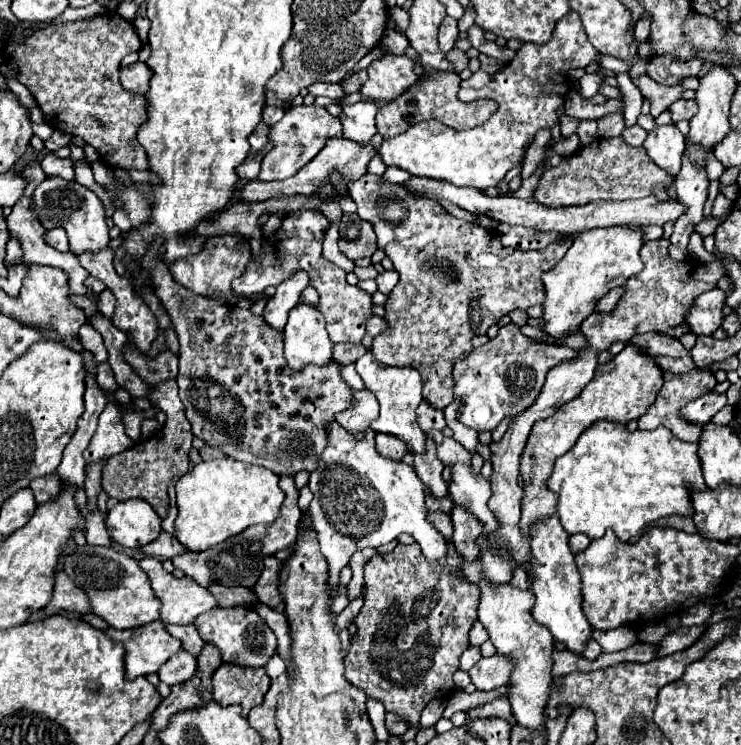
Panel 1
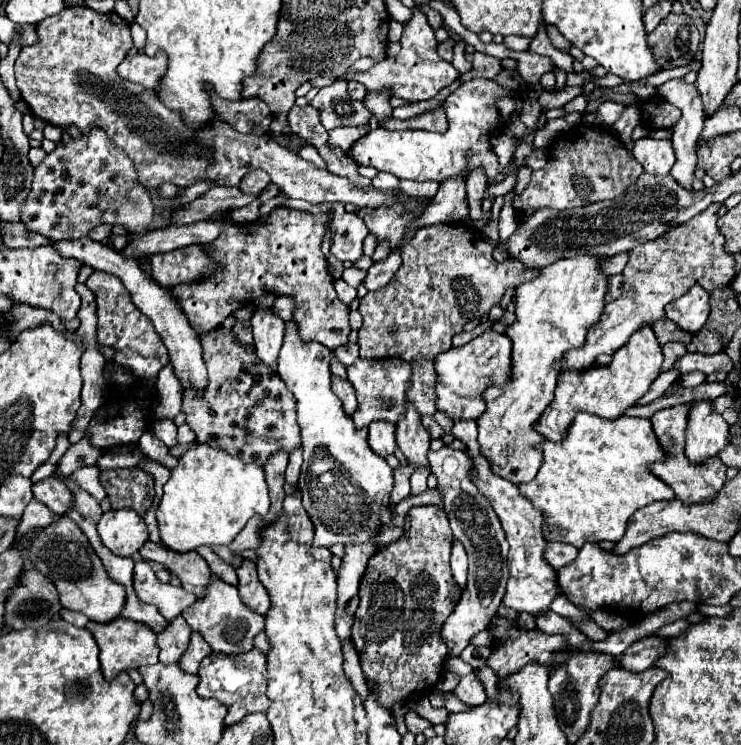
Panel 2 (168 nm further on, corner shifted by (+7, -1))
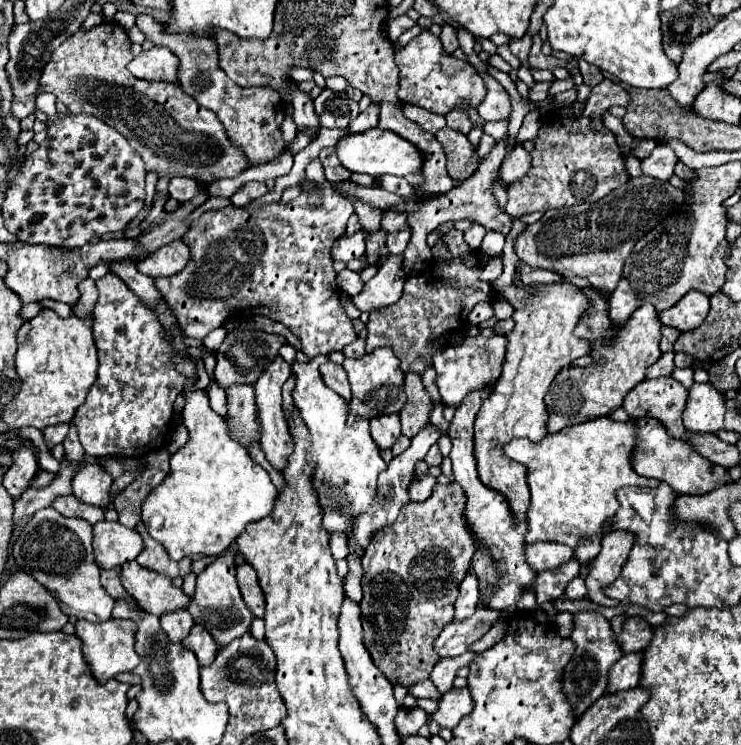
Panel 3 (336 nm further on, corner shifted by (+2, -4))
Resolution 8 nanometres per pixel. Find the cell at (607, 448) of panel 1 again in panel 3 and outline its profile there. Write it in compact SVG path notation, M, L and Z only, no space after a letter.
M595 418L583 424L567 426L561 432L547 434L541 442L531 440L511 440L505 446L509 458L519 460L527 466L529 476L527 484L531 490L531 506L527 510L529 532L525 536L527 542L559 542L567 544L573 550L579 546L581 540L587 540L595 534L605 536L607 522L617 514L621 508L617 500L617 490L623 486L659 486L661 482L655 478L643 478L633 470L633 450L639 440L639 426L635 422L617 422L613 418Z

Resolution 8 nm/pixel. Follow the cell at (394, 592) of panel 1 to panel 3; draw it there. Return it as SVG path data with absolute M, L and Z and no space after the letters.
M451 482L447 486L435 484L433 494L419 504L405 504L399 518L393 526L381 530L373 536L367 552L363 554L363 600L361 600L361 618L363 618L363 640L373 662L381 672L391 680L391 684L401 684L409 690L411 684L423 682L429 678L439 656L435 656L433 642L435 636L443 630L445 624L453 620L453 604L459 594L459 584L469 570L475 544L471 534L467 534L463 518L463 488Z

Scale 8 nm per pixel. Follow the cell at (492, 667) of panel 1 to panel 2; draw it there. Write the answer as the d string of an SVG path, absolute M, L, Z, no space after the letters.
M470 673L470 675L462 677L462 681L458 683L458 687L454 689L454 695L456 695L462 703L472 705L472 707L480 705L480 701L482 701L482 699L486 699L484 687L482 687L482 683L476 679L476 675L474 675L474 673Z

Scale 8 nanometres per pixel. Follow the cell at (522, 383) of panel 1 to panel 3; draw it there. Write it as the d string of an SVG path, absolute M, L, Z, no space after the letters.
M497 334L493 338L467 336L459 344L449 344L445 350L437 352L433 356L433 368L437 372L435 382L441 392L443 404L457 408L467 398L469 392L491 386L501 374L501 366L505 362L505 352L507 352L507 336L503 336L503 334Z

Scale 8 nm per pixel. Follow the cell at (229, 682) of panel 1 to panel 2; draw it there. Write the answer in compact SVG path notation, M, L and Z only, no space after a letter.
M250 649L246 653L238 655L222 655L222 653L212 653L200 663L200 683L196 687L196 693L204 699L216 697L228 707L228 715L224 725L230 727L234 723L240 723L246 715L252 713L266 713L270 707L270 699L266 697L266 655L262 655L258 649Z

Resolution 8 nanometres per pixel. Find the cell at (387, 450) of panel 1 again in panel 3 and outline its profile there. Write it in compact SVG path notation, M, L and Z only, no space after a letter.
M387 414L387 416L379 416L379 418L371 420L371 436L381 450L391 448L395 444L395 440L401 436L399 416Z

